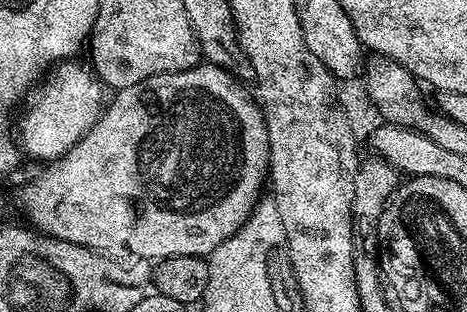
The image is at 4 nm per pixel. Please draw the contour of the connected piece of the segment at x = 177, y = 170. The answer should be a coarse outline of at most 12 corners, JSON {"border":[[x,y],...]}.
{"border":[[228,68],[118,89],[21,189],[98,251],[208,258],[269,172]]}

